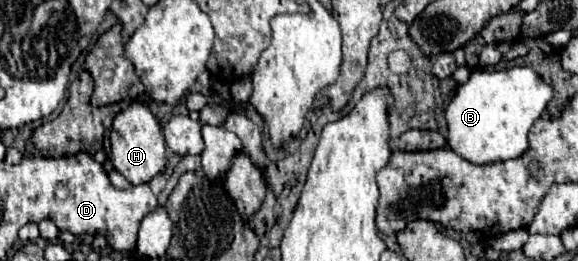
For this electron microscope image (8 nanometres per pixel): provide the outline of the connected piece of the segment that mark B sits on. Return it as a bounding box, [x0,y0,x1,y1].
[445,66,553,164]

